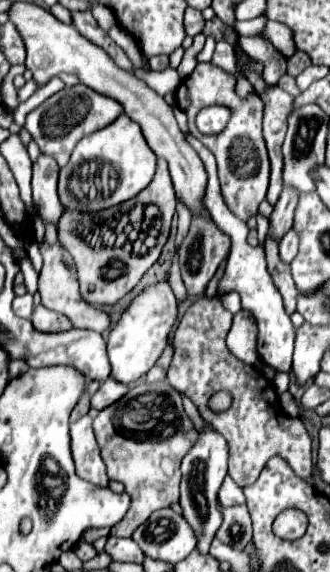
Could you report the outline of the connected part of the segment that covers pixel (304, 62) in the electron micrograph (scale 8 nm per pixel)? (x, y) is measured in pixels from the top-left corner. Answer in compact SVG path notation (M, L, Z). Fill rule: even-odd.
M296 50L296 54L288 60L288 74L298 76L304 68L308 68L312 64L312 60L308 58L308 54L304 54L302 50Z

